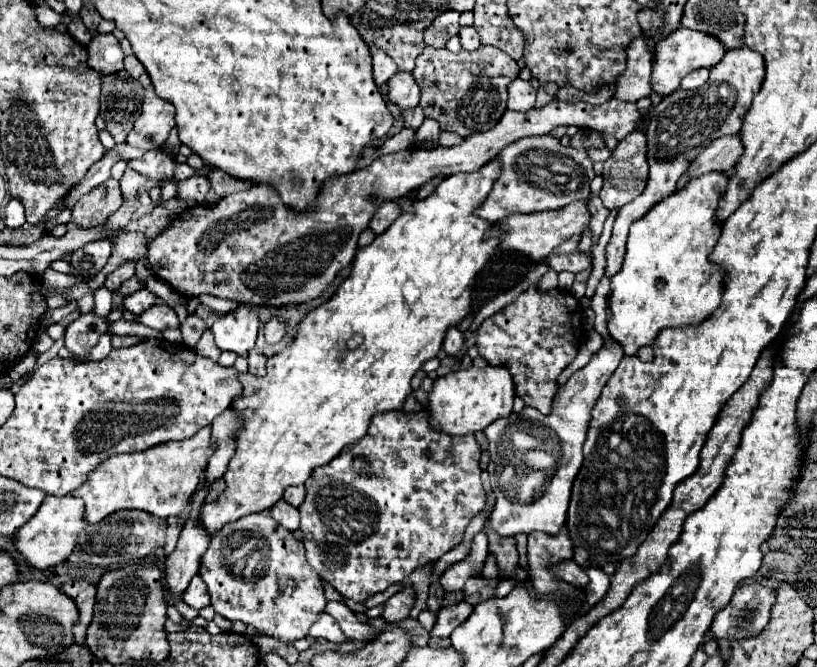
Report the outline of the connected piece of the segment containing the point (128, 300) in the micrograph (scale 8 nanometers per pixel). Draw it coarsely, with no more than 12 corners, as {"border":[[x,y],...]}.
{"border":[[148,288],[124,298],[124,308],[138,316],[158,302]]}

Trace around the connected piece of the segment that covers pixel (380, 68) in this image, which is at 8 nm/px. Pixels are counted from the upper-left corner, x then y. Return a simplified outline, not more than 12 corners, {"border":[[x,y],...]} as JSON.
{"border":[[372,48],[374,80],[386,84],[398,70],[384,50]]}

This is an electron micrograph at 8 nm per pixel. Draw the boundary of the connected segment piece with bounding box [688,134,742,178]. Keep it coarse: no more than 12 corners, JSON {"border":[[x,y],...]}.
{"border":[[738,134],[716,138],[688,174],[728,172],[742,156]]}

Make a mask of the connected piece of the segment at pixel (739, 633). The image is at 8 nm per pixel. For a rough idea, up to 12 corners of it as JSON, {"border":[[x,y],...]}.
{"border":[[746,584],[714,616],[714,638],[760,634],[774,590]]}

